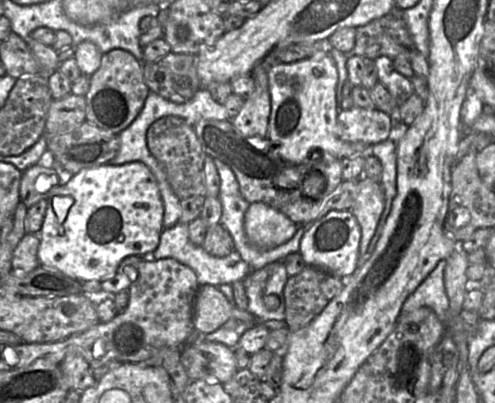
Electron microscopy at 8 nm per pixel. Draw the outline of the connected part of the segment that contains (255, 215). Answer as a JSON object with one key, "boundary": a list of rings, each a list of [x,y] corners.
{"boundary":[[[252,203],[244,215],[248,241],[261,250],[273,249],[293,237],[298,225],[265,203]]]}

